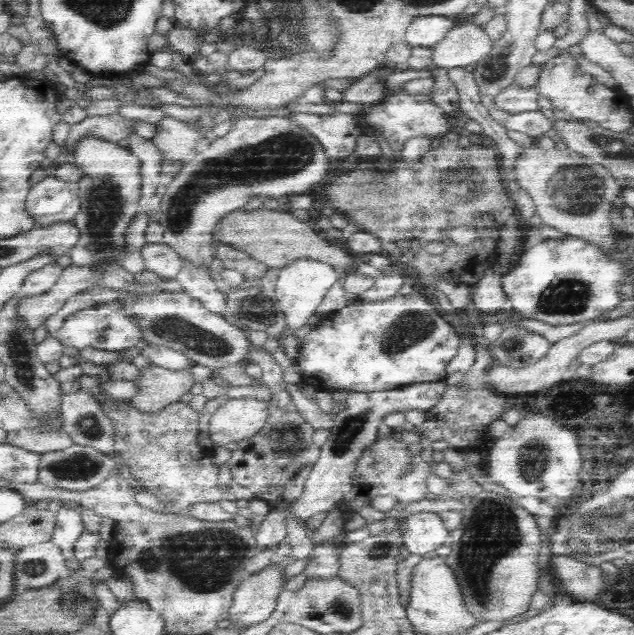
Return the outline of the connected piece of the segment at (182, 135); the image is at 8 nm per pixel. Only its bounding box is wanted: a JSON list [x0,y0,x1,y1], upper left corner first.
[153,116,199,163]

